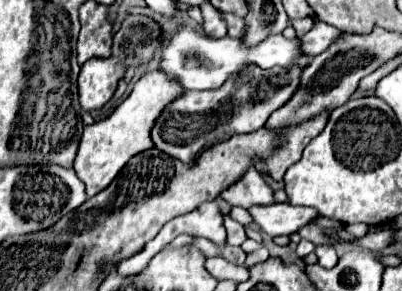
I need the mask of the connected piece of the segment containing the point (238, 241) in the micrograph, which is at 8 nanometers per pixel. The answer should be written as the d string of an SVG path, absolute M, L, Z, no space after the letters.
M229 215L223 216L223 220L227 232L227 243L232 246L241 246L247 239L244 226L234 221Z

